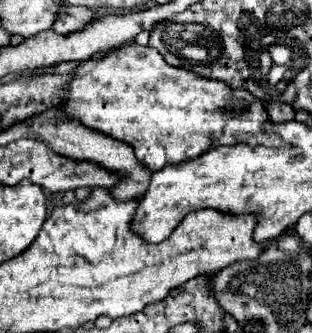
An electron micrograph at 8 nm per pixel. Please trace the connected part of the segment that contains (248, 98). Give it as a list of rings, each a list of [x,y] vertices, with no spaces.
[[[135,42],[115,48],[101,60],[81,62],[71,76],[71,84],[67,84],[67,104],[63,104],[63,110],[67,110],[67,114],[77,118],[81,124],[87,124],[91,130],[131,144],[137,160],[147,164],[151,172],[157,172],[167,164],[193,160],[195,156],[201,156],[217,146],[233,146],[239,142],[247,142],[249,146],[283,146],[279,136],[263,130],[267,112],[263,102],[251,96],[247,90],[233,90],[225,82],[209,80],[189,70],[169,66],[155,48],[139,46]]]

